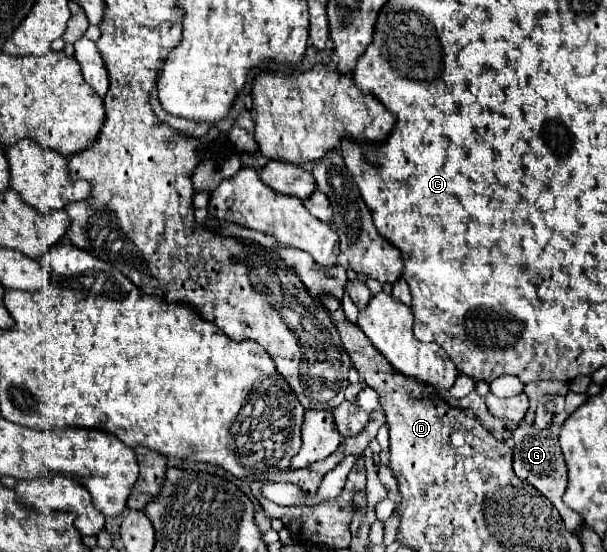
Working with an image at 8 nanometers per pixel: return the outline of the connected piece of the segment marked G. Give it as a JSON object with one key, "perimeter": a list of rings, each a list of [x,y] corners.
{"perimeter":[[[521,422],[511,434],[511,438],[515,442],[513,444],[513,470],[515,470],[517,478],[535,486],[545,498],[549,498],[551,504],[561,514],[561,518],[565,522],[565,528],[571,530],[573,534],[577,534],[577,530],[583,526],[583,518],[575,510],[567,508],[561,500],[561,496],[565,492],[565,486],[567,486],[567,466],[565,466],[557,436],[559,436],[559,426],[557,424],[549,430],[539,430],[539,428],[535,428],[527,422]]]}

